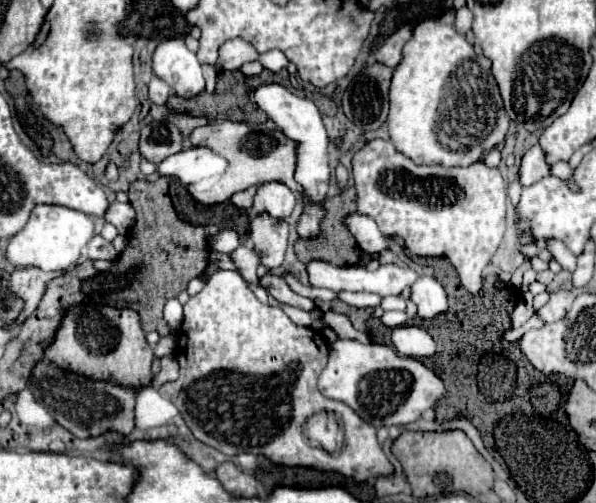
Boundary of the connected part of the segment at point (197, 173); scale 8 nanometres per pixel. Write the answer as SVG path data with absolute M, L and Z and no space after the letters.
M183 149L161 161L157 165L157 173L161 177L177 177L183 185L197 183L201 179L217 177L225 171L227 161L217 157L211 149Z

